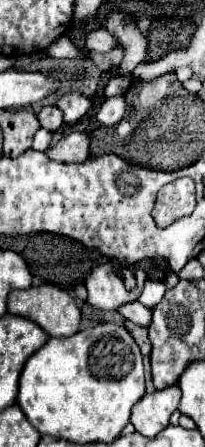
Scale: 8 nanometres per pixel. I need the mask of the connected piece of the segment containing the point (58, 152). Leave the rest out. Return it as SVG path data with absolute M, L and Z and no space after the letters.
M69 133L59 143L49 147L45 155L53 161L63 163L85 163L89 159L89 137L87 133Z

